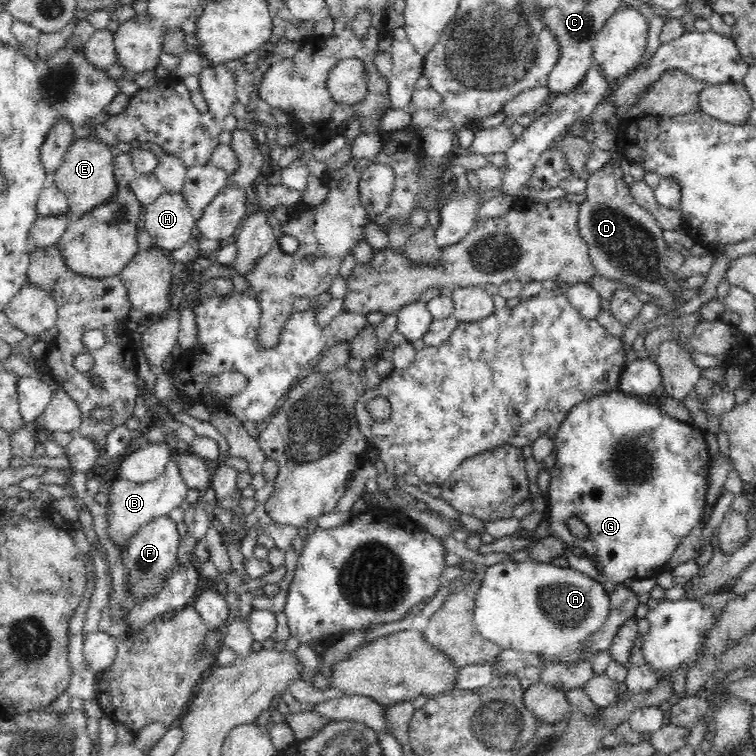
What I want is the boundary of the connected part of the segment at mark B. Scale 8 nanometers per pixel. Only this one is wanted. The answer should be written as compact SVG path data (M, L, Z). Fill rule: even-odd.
M173 449L166 470L155 481L135 483L116 476L111 484L108 494L108 504L106 505L108 507L108 511L106 511L107 531L110 541L125 554L129 540L136 534L136 531L149 520L168 515L170 510L180 507L184 500L186 500L188 489L184 477L180 475Z

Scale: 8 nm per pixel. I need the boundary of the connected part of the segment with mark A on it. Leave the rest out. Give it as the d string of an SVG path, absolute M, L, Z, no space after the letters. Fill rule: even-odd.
M508 559L503 562L496 563L492 566L488 566L485 571L484 579L477 592L477 598L475 599L474 608L474 624L478 633L482 634L482 637L488 641L496 643L499 647L504 649L512 649L520 652L529 652L541 655L547 660L548 663L560 663L567 666L577 666L580 662L590 661L590 654L586 649L586 638L590 638L591 634L594 634L601 628L602 624L608 620L608 614L610 614L611 597L609 592L606 591L606 587L603 583L590 578L588 575L574 570L572 567L560 567L551 565L551 563L543 563L538 561L532 561L528 559L525 563L514 562Z

